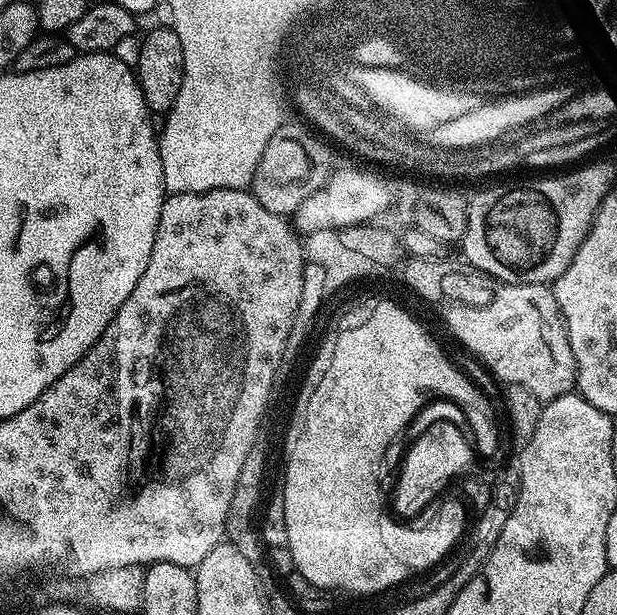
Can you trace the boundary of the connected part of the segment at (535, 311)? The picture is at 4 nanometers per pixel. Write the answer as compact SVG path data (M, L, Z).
M512 283L495 290L482 307L447 306L446 327L503 384L524 385L537 399L549 401L571 394L576 387L570 343L551 307L543 284Z

